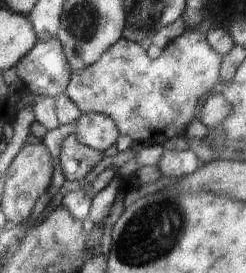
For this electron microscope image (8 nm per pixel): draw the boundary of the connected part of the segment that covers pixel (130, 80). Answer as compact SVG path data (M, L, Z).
M185 30L181 35L172 40L167 44L162 50L162 54L157 59L151 59L146 50L144 50L138 44L138 37L134 39L127 40L122 37L114 45L111 45L101 56L98 61L91 63L90 65L84 66L82 69L71 72L67 75L67 82L65 86L64 94L68 99L71 99L81 111L82 114L87 114L90 112L98 112L107 116L110 116L117 125L119 129L119 134L130 135L134 141L134 147L147 147L149 145L163 145L165 141L176 137L177 135L184 134L187 125L192 121L192 119L198 116L198 106L202 100L211 93L212 87L216 85L219 81L219 69L221 66L221 53L212 49L209 45L207 36L202 32L197 32L196 30Z

